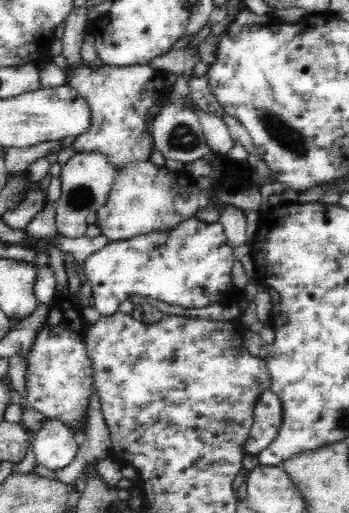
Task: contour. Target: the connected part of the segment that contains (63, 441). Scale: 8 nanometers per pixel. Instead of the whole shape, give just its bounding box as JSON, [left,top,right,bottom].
[31,419,78,471]

